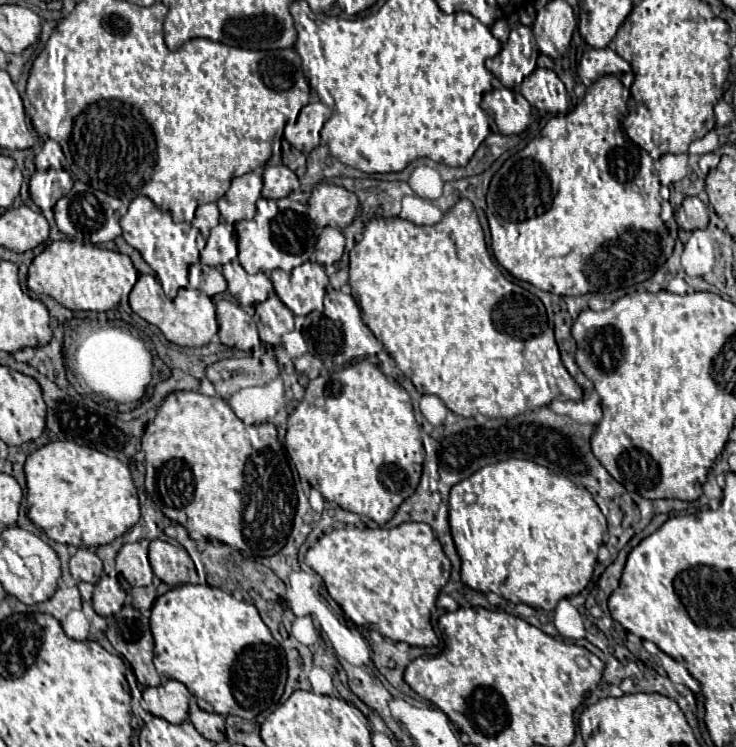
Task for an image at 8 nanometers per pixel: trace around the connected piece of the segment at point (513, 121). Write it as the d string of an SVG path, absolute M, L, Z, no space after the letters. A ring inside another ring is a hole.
M499 87L489 91L483 97L485 109L493 115L497 129L503 135L513 135L513 133L523 133L529 123L531 123L531 105L527 99L507 87Z

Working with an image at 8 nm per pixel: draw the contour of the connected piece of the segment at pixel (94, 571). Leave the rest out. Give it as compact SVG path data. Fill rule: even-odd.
M87 547L77 549L77 553L69 561L69 567L75 581L87 581L87 583L97 583L103 571L101 559Z

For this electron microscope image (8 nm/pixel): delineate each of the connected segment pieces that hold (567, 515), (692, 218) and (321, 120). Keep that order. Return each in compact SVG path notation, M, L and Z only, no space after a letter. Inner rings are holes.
M507 459L507 461L493 463L493 465L485 465L479 471L475 471L471 477L467 477L465 481L457 483L451 489L449 523L451 523L451 535L453 535L453 541L455 541L457 553L461 557L461 581L467 587L471 587L475 591L481 591L481 593L493 591L493 593L505 597L511 603L525 603L529 607L545 609L545 611L553 611L555 605L559 603L559 599L573 597L573 595L581 593L587 587L587 583L589 583L589 579L593 575L595 561L597 561L597 549L603 543L603 535L607 531L605 515L601 513L601 509L597 507L597 503L593 501L591 493L585 487L579 487L577 483L567 479L565 475L557 475L555 471L551 471L547 467L541 467L541 465L533 463L533 461L523 461L523 459Z
M685 197L675 213L675 221L687 231L705 229L709 223L709 207L699 197Z
M309 103L299 112L296 121L288 120L283 137L301 153L309 155L319 145L319 131L333 111L323 103Z

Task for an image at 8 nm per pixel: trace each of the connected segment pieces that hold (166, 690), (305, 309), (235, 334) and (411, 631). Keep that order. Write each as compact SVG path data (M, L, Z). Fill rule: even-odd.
M161 679L159 687L147 687L143 699L147 711L167 719L169 723L183 723L189 713L189 689L175 679Z
M307 261L289 273L275 269L271 273L271 281L273 281L273 287L275 287L279 299L295 315L307 315L311 311L323 312L323 300L329 284L323 265Z
M219 301L217 323L219 323L219 339L227 347L251 351L255 345L261 343L253 317L247 315L237 303Z
M401 523L393 529L359 529L341 527L325 533L305 555L305 563L323 577L323 583L343 613L359 627L379 631L391 641L407 641L417 647L437 645L437 635L431 627L431 609L441 587L449 581L451 563L441 549L435 531L427 523Z

